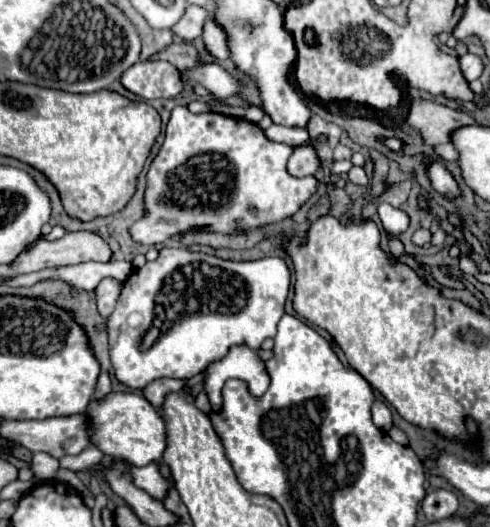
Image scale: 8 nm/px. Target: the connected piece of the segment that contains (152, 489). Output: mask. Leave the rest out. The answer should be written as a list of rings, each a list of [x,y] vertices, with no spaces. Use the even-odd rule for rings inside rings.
[[[151,462],[147,466],[127,466],[129,474],[131,474],[131,480],[137,488],[145,490],[151,498],[155,500],[165,500],[167,494],[169,494],[169,488],[171,488],[171,478],[165,478],[161,472],[159,472],[159,464],[157,462]]]

